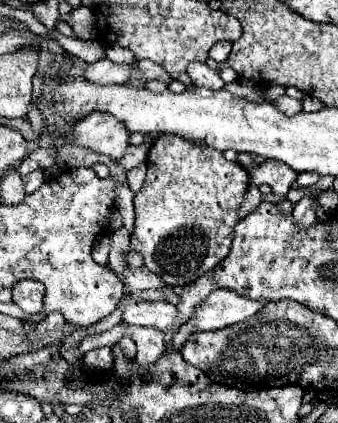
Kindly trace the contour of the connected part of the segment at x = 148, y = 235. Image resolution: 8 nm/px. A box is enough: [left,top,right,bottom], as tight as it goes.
[130,135,250,285]

